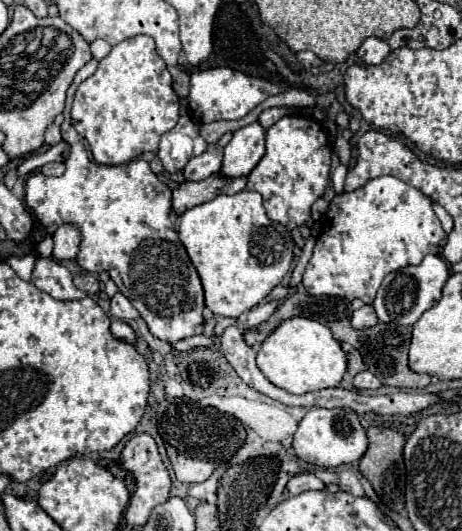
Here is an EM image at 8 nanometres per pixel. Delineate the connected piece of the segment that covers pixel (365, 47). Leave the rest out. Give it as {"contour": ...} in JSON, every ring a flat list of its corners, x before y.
{"contour":[[367,38,357,50,357,58,363,64,377,66,389,56,389,52,391,52,391,48,389,48,389,44,385,40,381,40,381,38]]}

